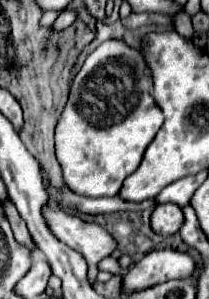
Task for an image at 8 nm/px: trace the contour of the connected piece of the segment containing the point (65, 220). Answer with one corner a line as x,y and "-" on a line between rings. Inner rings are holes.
45,205
43,217
47,221
49,231
71,249
79,251
88,264
89,283
95,283
97,277
97,261
111,255
115,249
113,237
97,223
87,223
77,215
65,213
59,205

